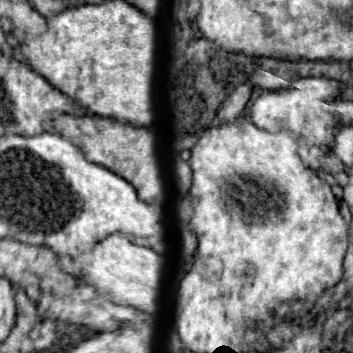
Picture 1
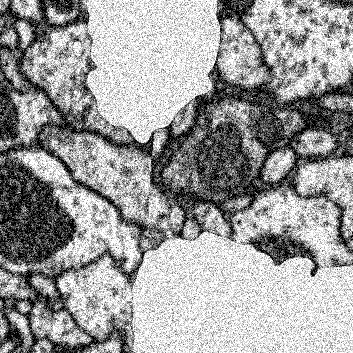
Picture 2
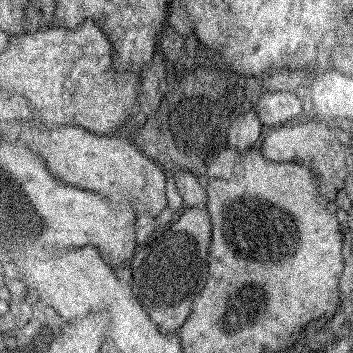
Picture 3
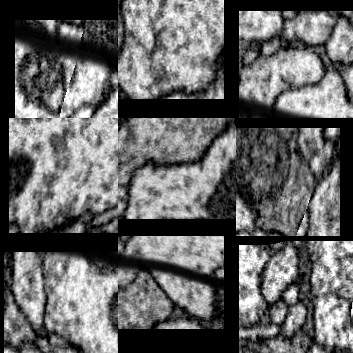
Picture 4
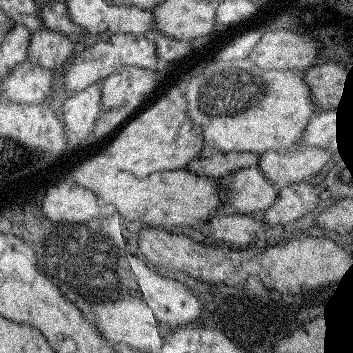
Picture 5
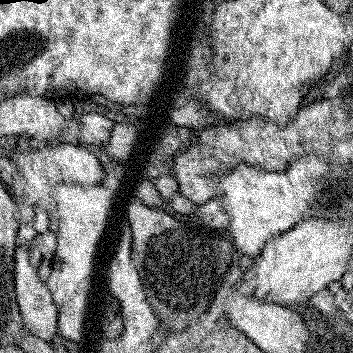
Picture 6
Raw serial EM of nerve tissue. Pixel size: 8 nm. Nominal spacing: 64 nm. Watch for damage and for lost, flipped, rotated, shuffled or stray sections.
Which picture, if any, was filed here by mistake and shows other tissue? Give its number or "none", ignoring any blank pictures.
5

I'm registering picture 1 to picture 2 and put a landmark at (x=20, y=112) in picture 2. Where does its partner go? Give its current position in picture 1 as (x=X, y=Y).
(x=18, y=102)

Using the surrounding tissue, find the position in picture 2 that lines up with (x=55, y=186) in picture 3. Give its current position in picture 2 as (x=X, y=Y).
(x=80, y=193)

